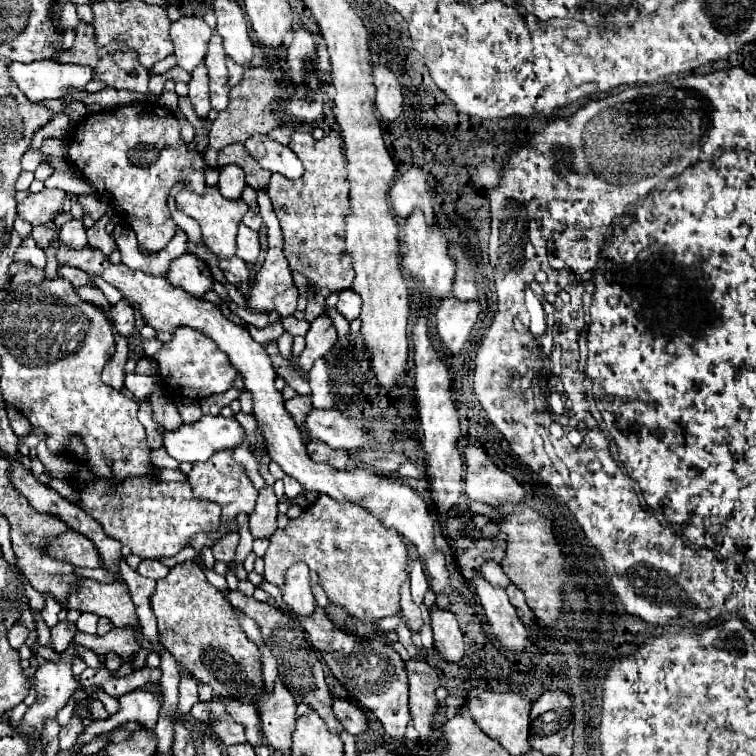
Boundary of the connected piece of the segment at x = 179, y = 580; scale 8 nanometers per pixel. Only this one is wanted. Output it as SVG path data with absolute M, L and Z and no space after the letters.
M193 560L177 564L167 578L157 580L155 592L151 594L151 610L157 618L159 642L199 682L209 684L215 694L251 702L253 694L263 690L259 648L247 640L233 614L233 606L207 582L203 570Z

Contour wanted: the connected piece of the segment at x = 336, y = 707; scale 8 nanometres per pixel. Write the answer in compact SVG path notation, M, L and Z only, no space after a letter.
M335 700L333 702L333 712L349 734L361 736L361 734L369 732L369 720L365 718L363 710L359 710L355 704L351 704L347 700Z

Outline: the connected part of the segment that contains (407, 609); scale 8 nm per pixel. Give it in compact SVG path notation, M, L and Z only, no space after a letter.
M405 582L401 586L401 612L403 616L409 620L411 628L413 630L419 630L423 626L423 620L421 620L421 610L419 606L411 600L411 594L409 594L409 582Z

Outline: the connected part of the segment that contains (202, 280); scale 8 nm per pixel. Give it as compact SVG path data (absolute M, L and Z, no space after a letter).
M183 254L171 262L167 280L179 288L185 288L185 292L197 298L203 298L205 292L213 290L213 276L209 266L193 254Z

